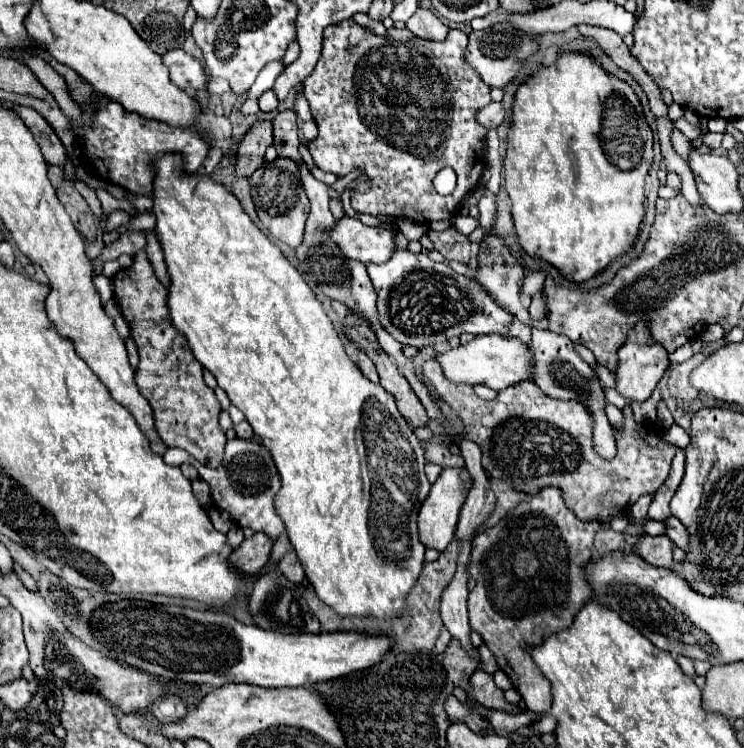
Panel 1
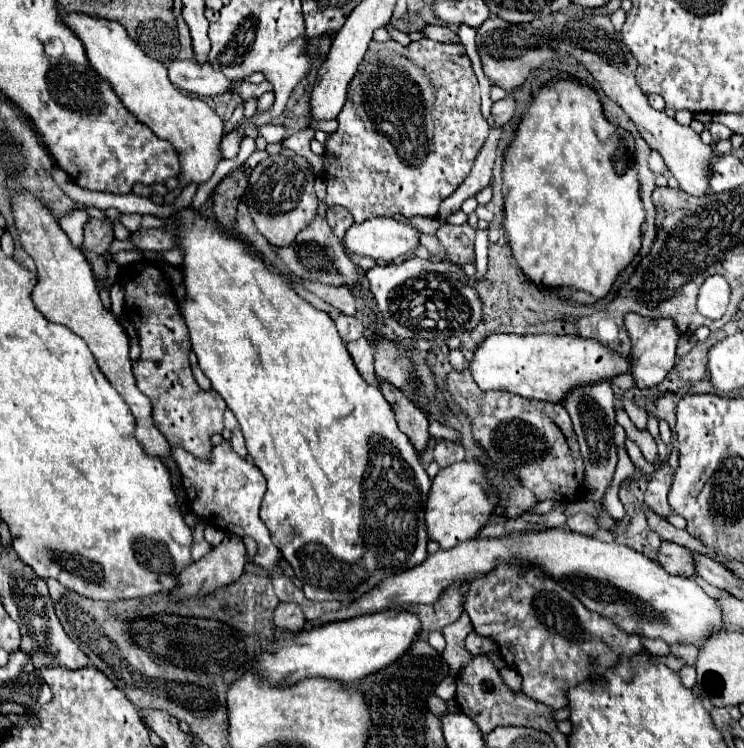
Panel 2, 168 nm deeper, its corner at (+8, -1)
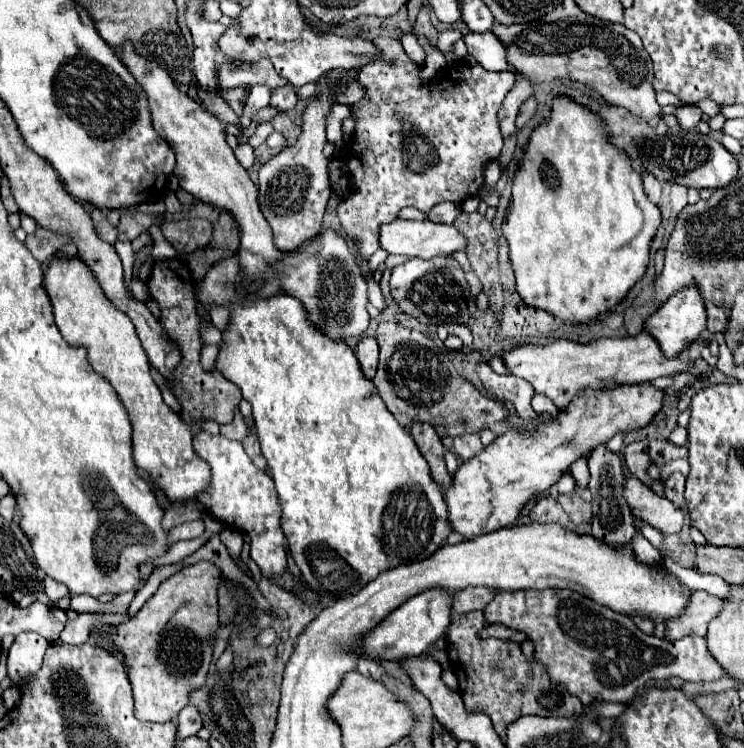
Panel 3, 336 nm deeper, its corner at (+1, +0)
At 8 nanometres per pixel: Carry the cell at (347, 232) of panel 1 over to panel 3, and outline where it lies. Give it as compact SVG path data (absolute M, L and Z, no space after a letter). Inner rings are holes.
M396 219L388 225L380 227L380 247L394 255L404 257L420 257L420 259L432 259L432 257L446 257L456 251L466 251L466 237L454 227L454 225L442 225L432 221L402 221Z

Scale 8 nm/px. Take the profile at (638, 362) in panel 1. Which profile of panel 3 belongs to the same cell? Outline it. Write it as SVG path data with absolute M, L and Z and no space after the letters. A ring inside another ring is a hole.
M694 285L684 287L678 293L670 295L660 305L660 309L646 319L646 331L654 339L658 339L662 351L670 357L676 357L682 349L686 349L704 329L706 329L706 307L704 307L704 299L702 299L698 287L694 287Z

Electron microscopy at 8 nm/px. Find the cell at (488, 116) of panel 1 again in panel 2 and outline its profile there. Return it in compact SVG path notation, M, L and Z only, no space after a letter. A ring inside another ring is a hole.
M507 96L507 98L503 98L503 100L499 100L499 102L493 104L491 116L493 116L493 120L495 120L497 126L503 126L505 122L511 120L513 110L515 110L515 100L511 96Z

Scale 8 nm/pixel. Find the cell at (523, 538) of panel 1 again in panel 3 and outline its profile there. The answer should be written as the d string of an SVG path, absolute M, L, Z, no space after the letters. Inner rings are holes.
M500 591L486 605L484 613L488 623L504 623L524 631L536 645L534 657L548 667L552 679L564 683L584 705L596 697L628 703L648 679L670 679L676 675L684 681L718 681L726 675L708 651L706 637L688 635L676 643L666 643L642 633L630 617L600 607L576 591Z

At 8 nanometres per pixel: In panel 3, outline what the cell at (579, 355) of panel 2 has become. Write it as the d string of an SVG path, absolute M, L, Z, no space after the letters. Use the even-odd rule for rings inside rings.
M648 331L624 339L596 339L588 345L578 345L566 339L560 339L544 347L522 345L506 351L502 359L510 375L528 379L528 383L534 385L534 391L550 397L558 409L568 407L572 397L576 397L576 391L584 387L602 389L602 387L616 387L626 383L644 383L662 375L684 373L694 365L688 347L686 351L680 351L676 357L668 359L662 353L658 341L652 335L648 335Z

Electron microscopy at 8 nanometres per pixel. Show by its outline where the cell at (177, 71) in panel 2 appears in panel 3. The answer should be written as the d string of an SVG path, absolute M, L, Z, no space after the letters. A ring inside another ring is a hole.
M260 59L256 63L236 63L230 67L222 67L218 73L218 79L222 89L238 87L238 85L256 85L256 83L276 89L288 83L284 77L278 79L278 73L268 59Z

